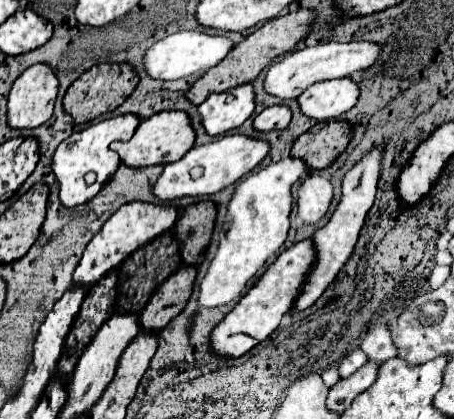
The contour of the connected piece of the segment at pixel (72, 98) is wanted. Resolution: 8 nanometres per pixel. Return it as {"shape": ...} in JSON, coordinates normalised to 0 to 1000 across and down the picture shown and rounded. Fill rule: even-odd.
{"shape":[[[218,150],[187,169],[170,193],[161,193],[139,236],[139,255],[165,284],[165,294],[192,294],[218,274],[253,265],[297,217],[302,198],[306,179],[284,150]]]}

